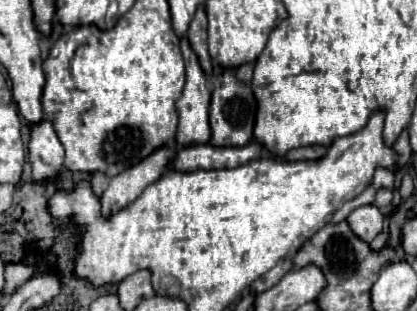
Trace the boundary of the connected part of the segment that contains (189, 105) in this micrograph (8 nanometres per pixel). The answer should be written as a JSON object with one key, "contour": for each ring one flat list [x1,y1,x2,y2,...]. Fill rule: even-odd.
{"contour":[[181,38,181,52,187,70,187,82,181,98,177,100,179,112,179,128,177,128,177,144,207,144,211,138,209,130,209,100,211,92,207,88,207,76,189,46,187,38]]}

